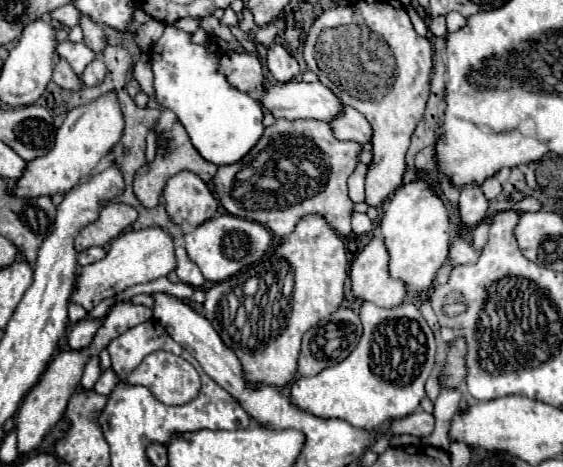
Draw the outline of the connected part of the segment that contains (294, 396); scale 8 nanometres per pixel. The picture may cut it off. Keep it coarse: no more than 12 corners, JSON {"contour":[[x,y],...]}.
{"contour":[[363,302],[343,362],[295,380],[315,416],[381,428],[425,398],[437,346],[413,302]]}

